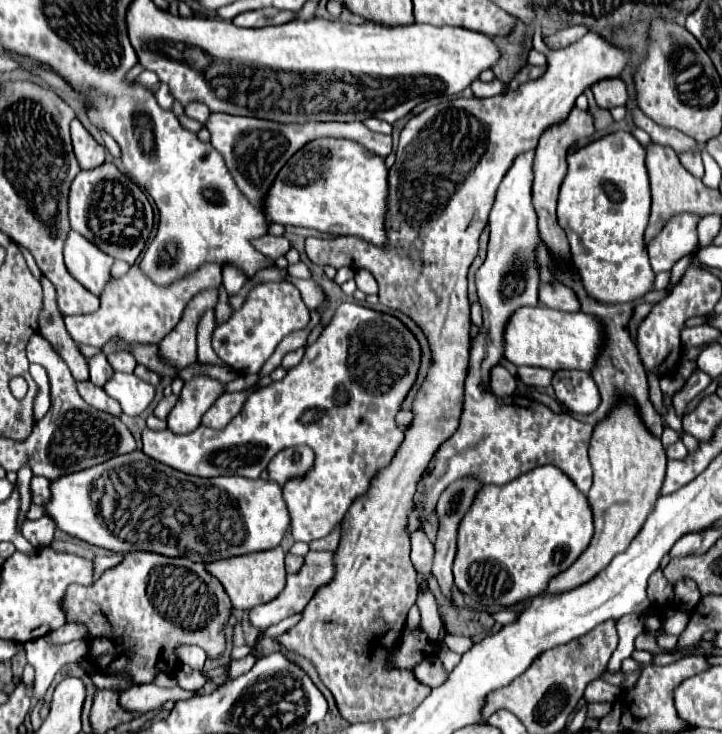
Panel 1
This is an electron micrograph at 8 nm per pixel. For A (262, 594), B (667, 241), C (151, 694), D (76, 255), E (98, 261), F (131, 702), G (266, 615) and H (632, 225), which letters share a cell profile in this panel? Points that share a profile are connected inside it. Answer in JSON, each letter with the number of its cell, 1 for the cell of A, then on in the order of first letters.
{"A":1,"B":2,"C":3,"D":4,"E":4,"F":3,"G":5,"H":6}

